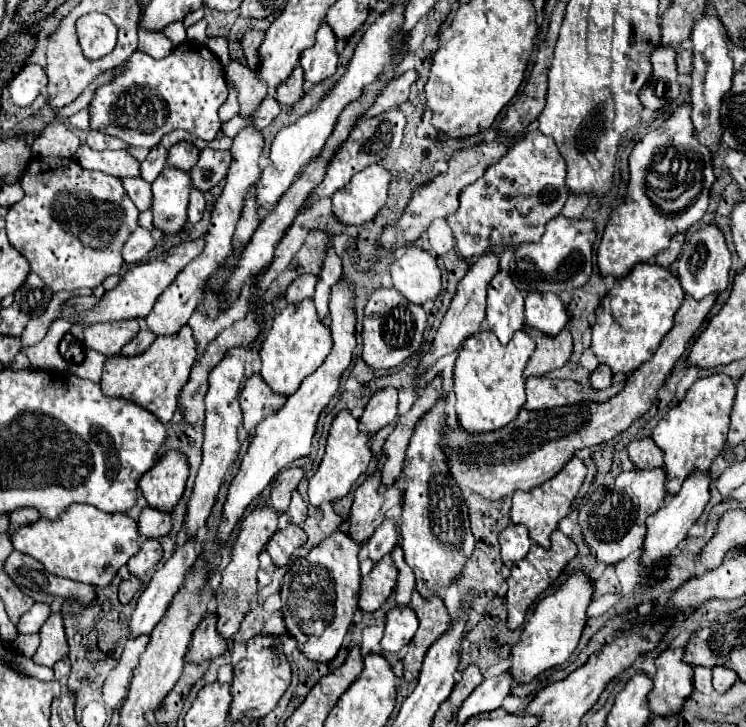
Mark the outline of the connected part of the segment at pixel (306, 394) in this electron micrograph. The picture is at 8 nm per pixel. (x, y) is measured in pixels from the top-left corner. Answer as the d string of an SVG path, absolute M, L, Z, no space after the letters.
M328 248L322 272L318 276L314 304L316 304L318 316L324 320L328 316L328 302L330 302L332 352L326 356L324 364L312 376L308 376L292 396L288 396L288 400L286 400L282 410L278 410L276 414L270 414L262 424L258 424L258 428L254 432L254 438L252 438L252 444L248 446L248 450L246 450L246 454L242 458L240 470L234 476L234 480L230 484L230 490L228 490L228 498L224 502L222 522L220 522L220 528L218 528L218 540L220 542L228 542L230 540L230 534L236 528L238 520L242 518L244 510L260 496L260 492L272 482L272 478L280 470L292 466L298 458L304 458L304 456L310 454L310 444L312 444L312 436L314 436L314 430L316 430L318 416L324 410L324 406L330 402L330 398L338 392L340 376L350 366L352 350L356 346L356 338L354 338L356 320L354 320L354 310L352 310L354 288L348 286L346 280L340 280L340 276L342 276L342 260L336 256L336 252L332 248Z

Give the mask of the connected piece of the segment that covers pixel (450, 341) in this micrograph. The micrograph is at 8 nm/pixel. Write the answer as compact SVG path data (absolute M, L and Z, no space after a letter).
M486 254L462 278L462 282L458 284L458 292L452 298L452 304L450 304L448 312L444 314L440 328L436 330L436 336L432 340L432 348L422 356L422 360L420 360L418 368L416 368L416 380L420 376L424 376L424 372L428 368L432 368L440 356L446 356L450 352L456 352L464 338L468 338L470 334L474 334L474 332L480 330L480 322L486 318L486 290L488 290L488 284L494 278L496 272L498 272L498 256Z

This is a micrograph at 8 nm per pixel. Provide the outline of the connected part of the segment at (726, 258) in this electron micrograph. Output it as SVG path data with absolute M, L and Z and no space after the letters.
M714 224L696 230L686 240L678 260L678 276L682 280L682 288L688 298L702 300L708 294L722 294L728 286L728 270L730 270L730 252L726 248L722 232Z

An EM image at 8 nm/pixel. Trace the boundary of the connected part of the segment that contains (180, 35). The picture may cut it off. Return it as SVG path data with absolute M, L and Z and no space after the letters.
M172 22L172 24L168 24L168 26L162 30L162 34L164 34L166 38L170 38L174 46L178 46L178 44L182 44L182 42L186 40L186 28L182 26L182 22Z

